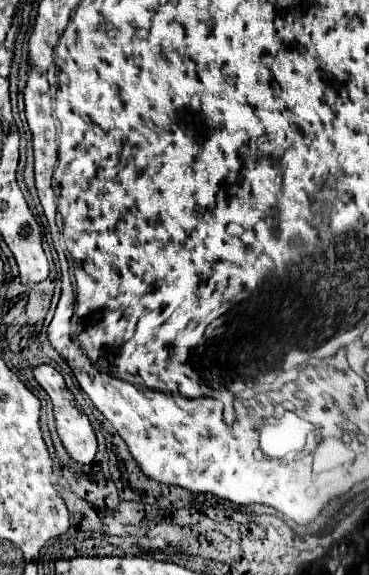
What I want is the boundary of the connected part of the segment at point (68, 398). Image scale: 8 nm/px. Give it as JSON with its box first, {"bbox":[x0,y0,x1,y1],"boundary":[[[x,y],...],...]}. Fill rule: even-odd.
{"bbox":[34,366,96,464],"boundary":[[[36,366],[34,368],[34,378],[36,382],[46,390],[46,394],[50,396],[52,400],[52,410],[54,410],[54,420],[56,420],[56,432],[62,440],[62,446],[66,448],[66,452],[80,464],[90,464],[96,456],[96,436],[92,432],[92,426],[90,426],[90,420],[88,416],[76,406],[74,402],[74,396],[72,392],[68,390],[64,378],[60,372],[56,372],[52,366]]]}

